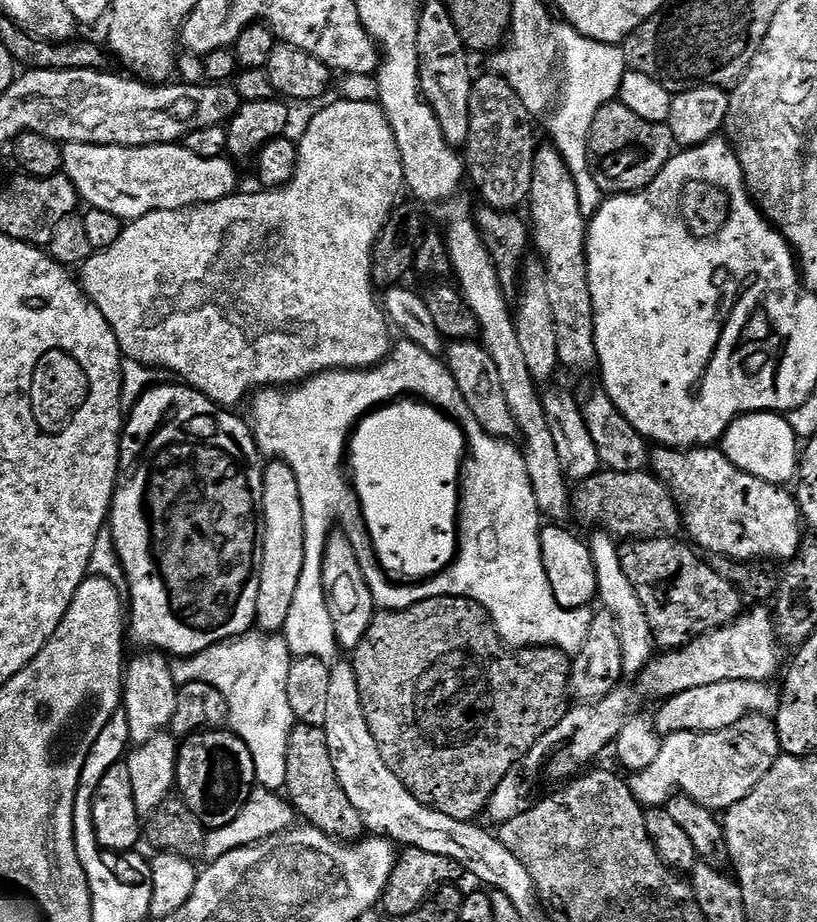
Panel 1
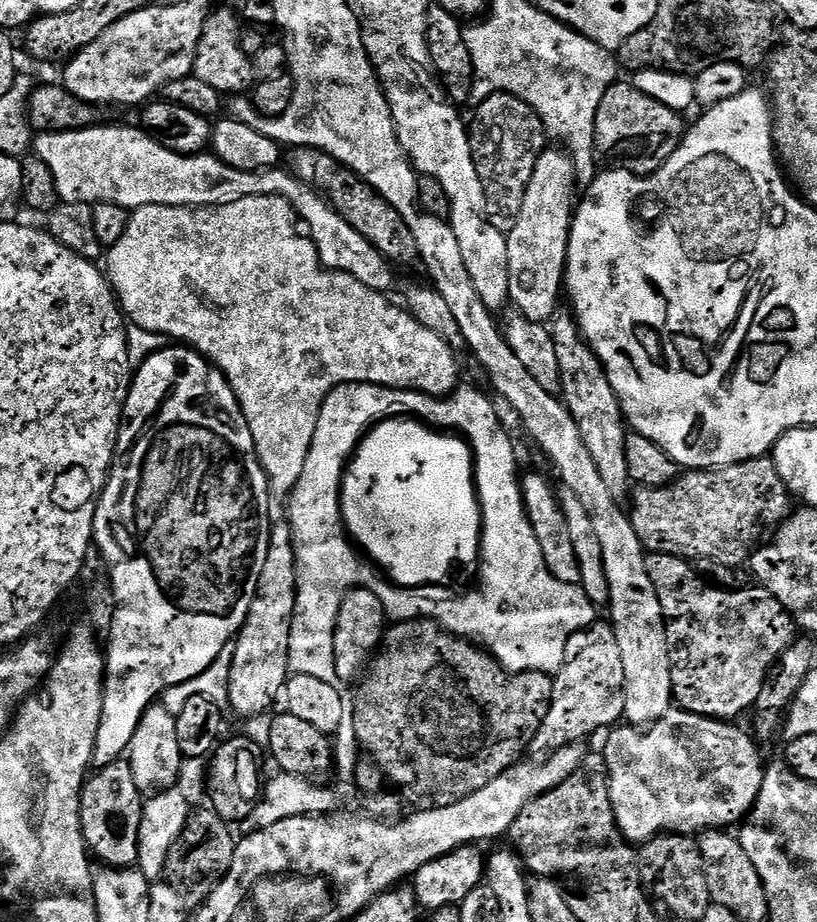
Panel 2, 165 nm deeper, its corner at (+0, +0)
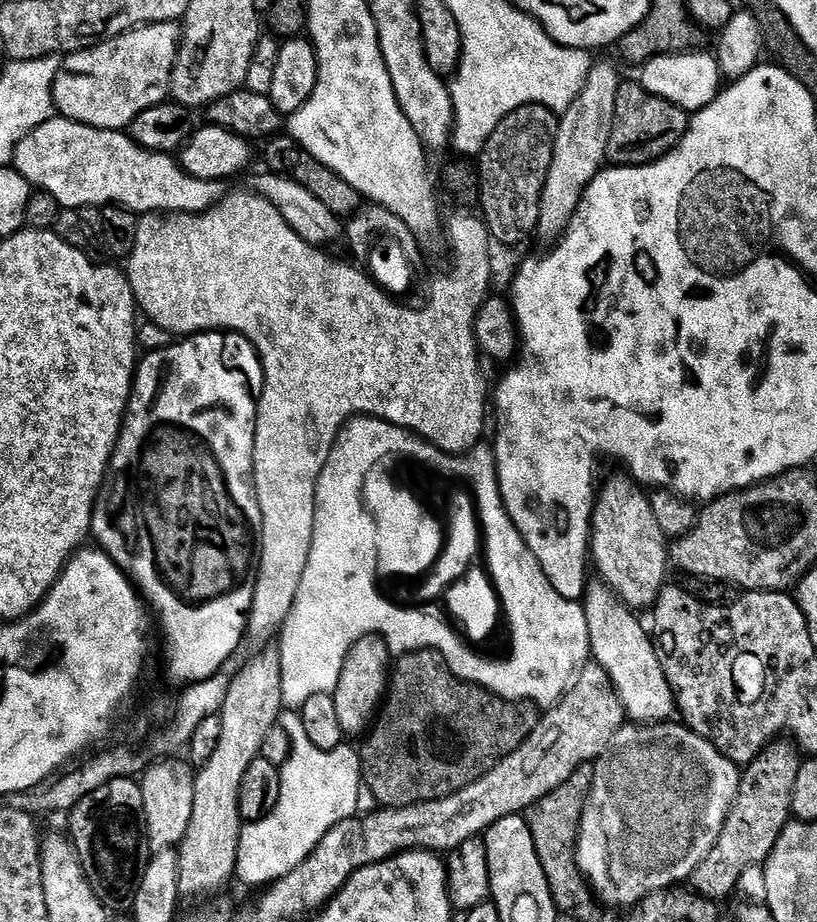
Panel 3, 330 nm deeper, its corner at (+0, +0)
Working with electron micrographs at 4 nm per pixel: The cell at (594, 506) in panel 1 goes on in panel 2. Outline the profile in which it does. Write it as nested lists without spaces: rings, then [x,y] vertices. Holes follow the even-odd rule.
[[[768,458],[717,468],[715,471],[692,470],[681,475],[668,488],[640,488],[637,493],[636,497],[631,497],[630,515],[634,534],[638,534],[642,546],[649,553],[661,552],[689,562],[700,560],[734,569],[739,569],[740,564],[747,565],[754,549],[761,543],[760,536],[767,537],[794,511],[794,497],[788,492],[773,461]]]

